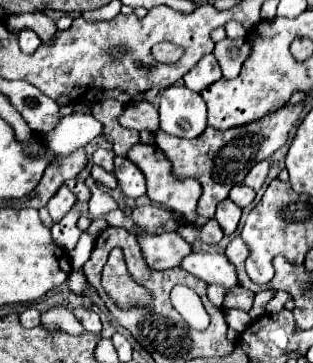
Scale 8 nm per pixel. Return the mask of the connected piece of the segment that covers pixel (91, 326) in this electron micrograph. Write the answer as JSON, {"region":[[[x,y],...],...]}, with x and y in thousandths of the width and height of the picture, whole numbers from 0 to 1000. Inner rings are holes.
{"region":[[[246,846],[246,851],[233,851],[233,868],[272,901],[272,912],[304,917],[304,923],[323,917],[323,884],[316,884],[316,868],[304,857],[272,851],[272,846]]]}

